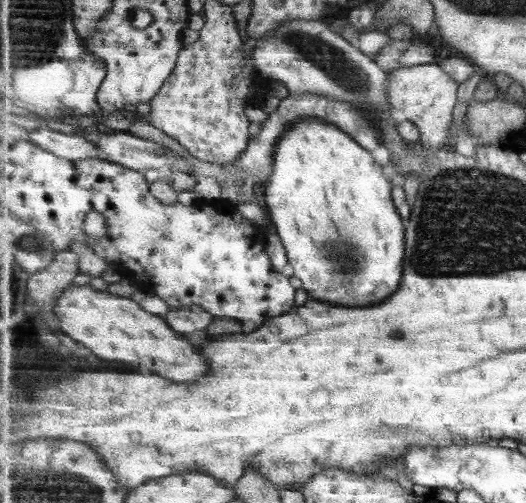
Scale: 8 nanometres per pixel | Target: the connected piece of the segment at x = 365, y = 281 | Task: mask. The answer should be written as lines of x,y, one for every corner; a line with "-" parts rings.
314,116
304,118
292,126
292,130
286,132
282,142
278,144
274,164
274,176
270,178
266,190
266,203
269,206
271,219
277,226
277,232
282,236
282,241
289,252
291,264
295,268
295,276
303,283
303,289
309,297
315,297
328,303
340,303
344,307
370,307
370,303
382,303
390,299
400,287
404,279
404,261
406,261
406,225
402,215
398,213
398,207
394,201
393,187
389,168
384,167
377,160
376,155
368,152
364,146
354,140
348,132
344,132
336,124
326,122

